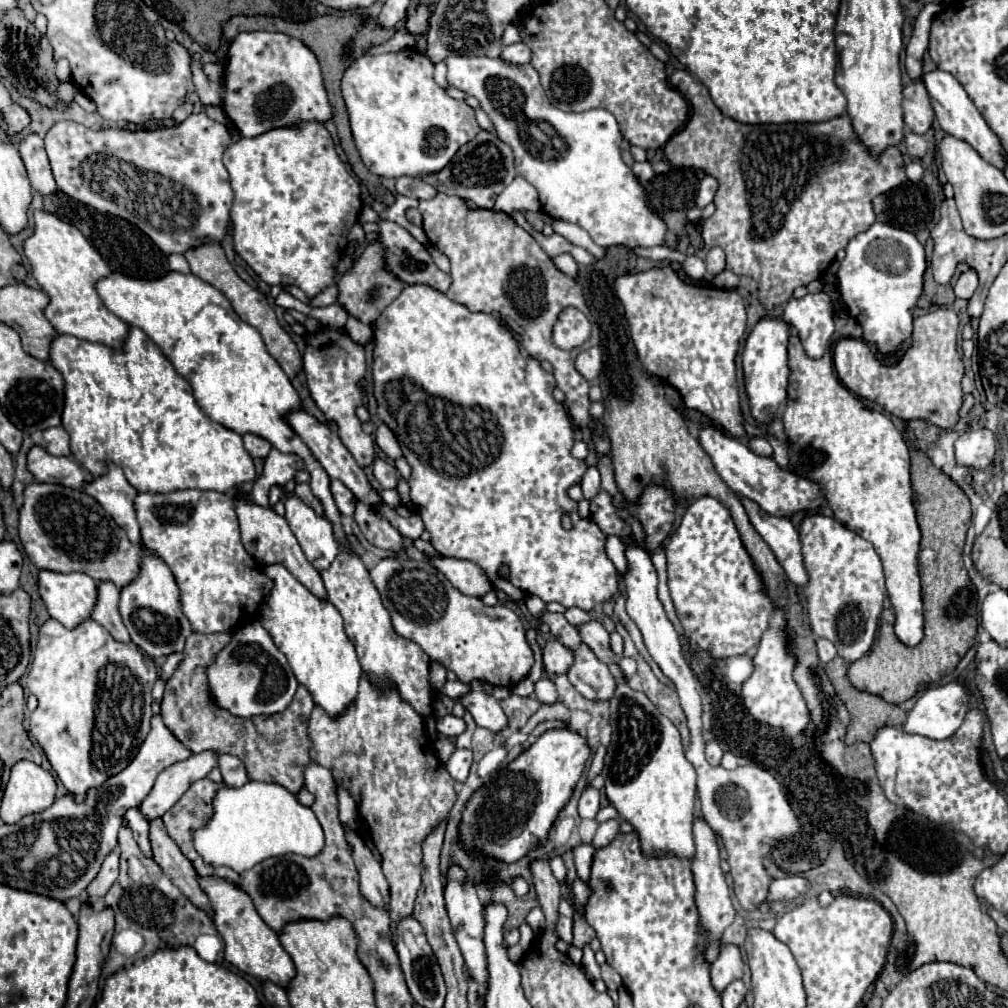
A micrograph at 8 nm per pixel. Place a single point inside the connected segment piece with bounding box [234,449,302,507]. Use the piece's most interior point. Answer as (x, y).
(278, 468)

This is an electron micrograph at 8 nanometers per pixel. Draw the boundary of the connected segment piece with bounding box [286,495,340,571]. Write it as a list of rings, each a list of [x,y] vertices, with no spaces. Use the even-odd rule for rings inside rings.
[[[292,495],[286,499],[286,521],[296,535],[306,559],[318,571],[328,569],[334,557],[340,553],[340,545],[334,539],[328,519],[318,517],[304,501]]]

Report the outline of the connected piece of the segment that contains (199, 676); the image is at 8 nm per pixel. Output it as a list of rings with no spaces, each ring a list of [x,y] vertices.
[[[192,633],[186,639],[184,659],[176,667],[172,679],[166,683],[162,699],[162,719],[164,725],[182,741],[194,755],[202,751],[230,753],[238,757],[250,779],[268,781],[286,787],[290,793],[298,793],[304,785],[304,767],[310,763],[310,741],[308,741],[308,719],[314,709],[310,693],[300,685],[294,695],[292,705],[284,713],[260,715],[256,717],[256,727],[252,719],[234,717],[228,711],[214,705],[212,697],[206,691],[206,665],[210,665],[220,649],[230,643],[228,633]]]

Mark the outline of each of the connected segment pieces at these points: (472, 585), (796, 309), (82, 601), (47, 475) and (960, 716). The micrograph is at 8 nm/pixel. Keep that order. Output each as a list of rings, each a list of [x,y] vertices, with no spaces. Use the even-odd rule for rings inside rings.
[[[442,557],[442,559],[432,559],[432,563],[438,571],[442,571],[446,575],[446,579],[460,593],[464,593],[468,597],[482,599],[486,593],[492,591],[492,583],[486,577],[486,573],[482,573],[482,569],[478,569],[478,565],[474,565],[472,561]]]
[[[826,293],[790,299],[784,309],[784,321],[796,329],[808,357],[818,359],[824,355],[834,333],[832,301]]]
[[[40,571],[40,595],[52,619],[60,621],[66,629],[78,627],[82,621],[90,619],[94,611],[94,601],[98,601],[98,583],[84,573],[54,573]]]
[[[42,447],[30,449],[28,469],[34,473],[36,481],[40,483],[54,483],[70,489],[84,489],[86,483],[94,481],[94,477],[76,461],[68,457],[54,457],[46,453]]]
[[[952,681],[948,685],[930,687],[918,697],[914,707],[910,709],[908,719],[902,725],[902,731],[910,733],[910,735],[930,737],[934,741],[944,741],[944,739],[952,737],[956,733],[956,729],[962,725],[966,711],[968,711],[968,697],[966,697],[966,689],[962,683]]]

